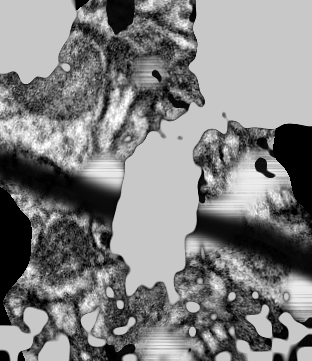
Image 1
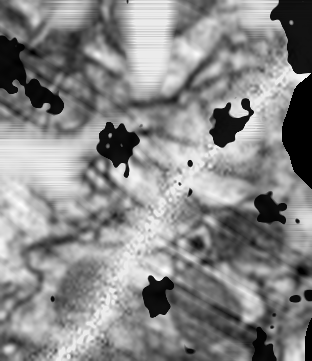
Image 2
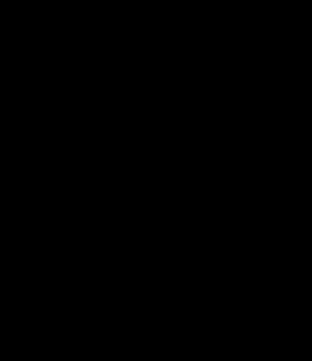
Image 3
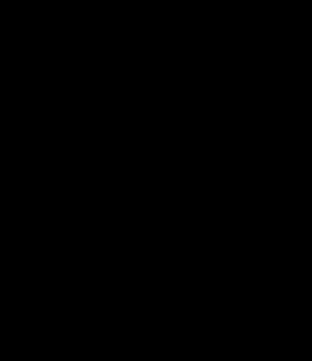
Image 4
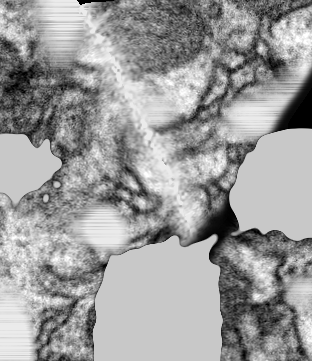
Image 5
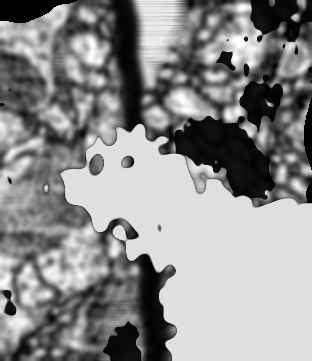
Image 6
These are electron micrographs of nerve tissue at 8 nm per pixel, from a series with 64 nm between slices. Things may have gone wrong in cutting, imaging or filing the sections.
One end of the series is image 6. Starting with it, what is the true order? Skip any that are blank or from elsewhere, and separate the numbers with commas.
6, 5, 2, 1

